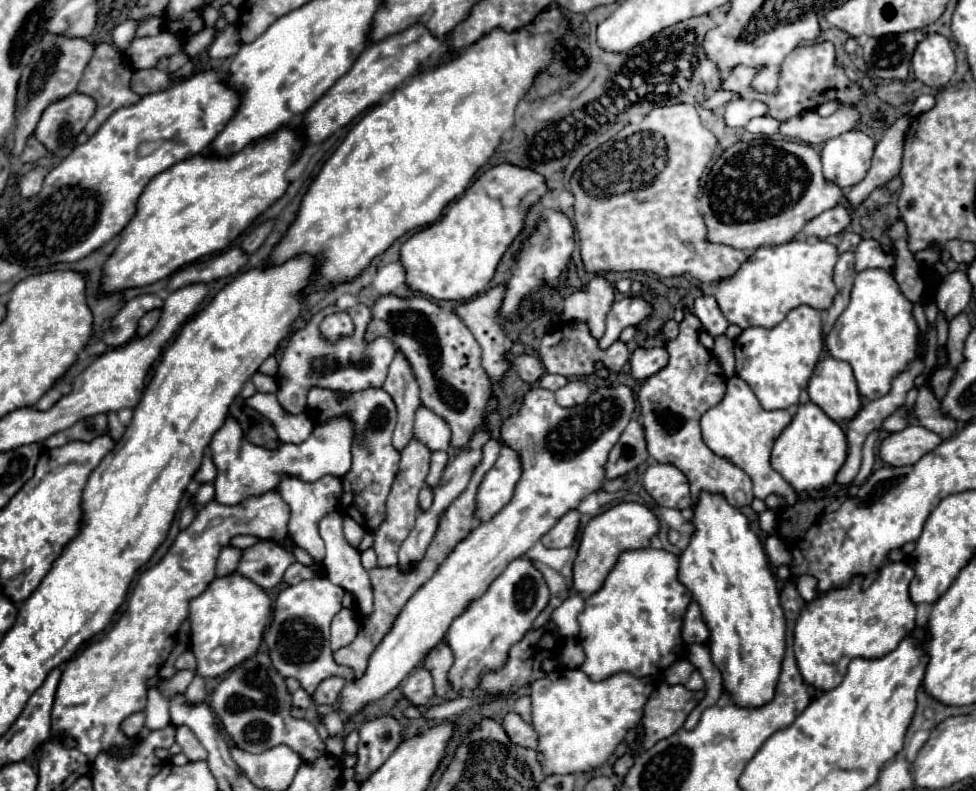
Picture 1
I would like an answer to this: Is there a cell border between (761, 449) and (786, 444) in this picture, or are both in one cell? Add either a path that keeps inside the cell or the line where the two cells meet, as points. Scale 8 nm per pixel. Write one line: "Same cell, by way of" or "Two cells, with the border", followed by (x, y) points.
Two cells, with the border (793, 412), (791, 424), (781, 432), (781, 435), (774, 443), (770, 463), (773, 470), (776, 470), (789, 483), (789, 486), (795, 490), (799, 498)

